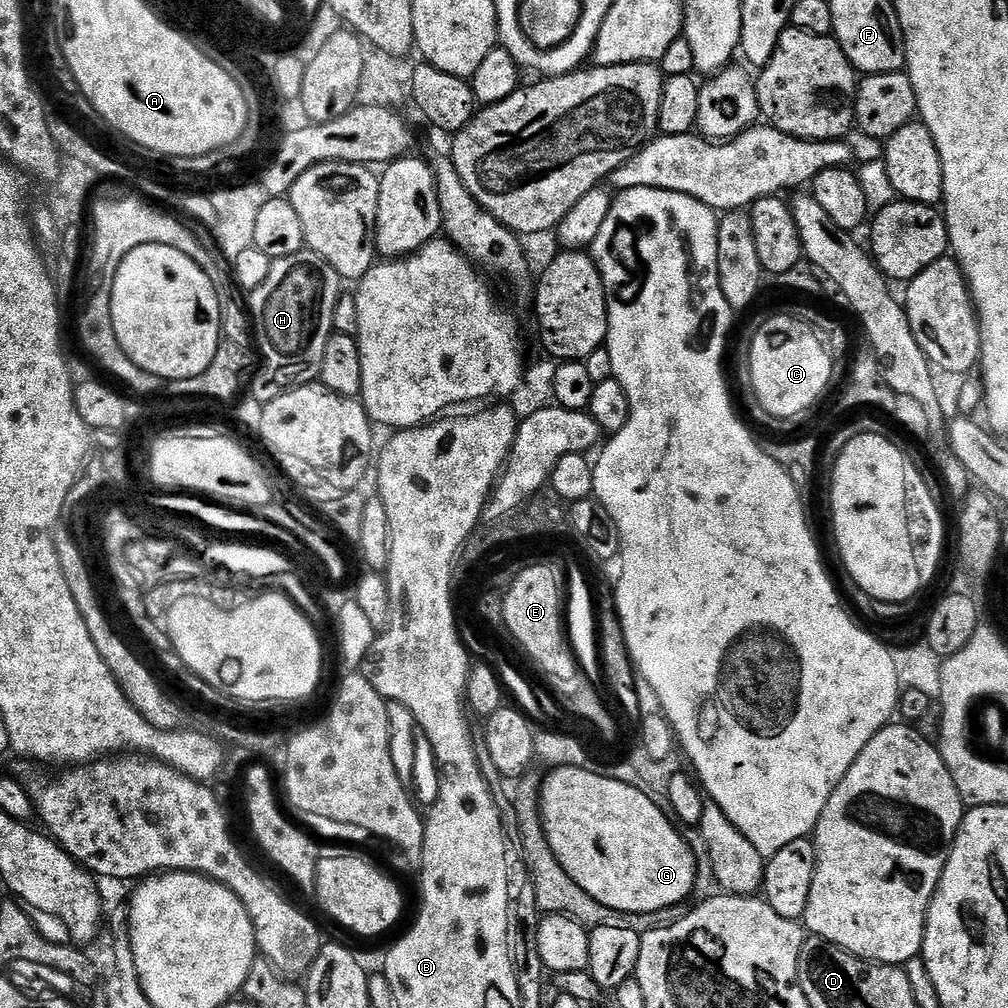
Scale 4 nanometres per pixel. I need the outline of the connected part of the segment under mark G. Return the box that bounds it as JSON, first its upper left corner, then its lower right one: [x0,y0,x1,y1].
[538,767,696,917]

